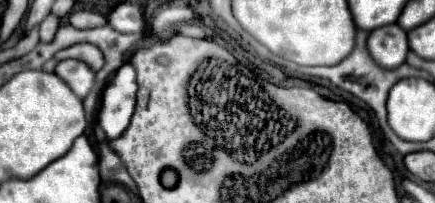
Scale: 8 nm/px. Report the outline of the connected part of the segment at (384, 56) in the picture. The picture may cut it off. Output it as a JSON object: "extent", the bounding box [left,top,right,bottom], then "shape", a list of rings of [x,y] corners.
{"extent":[368,23,410,69],"shape":[[[396,23],[374,29],[368,39],[368,49],[378,65],[384,69],[396,69],[406,61],[406,55],[410,51],[408,33]]]}

